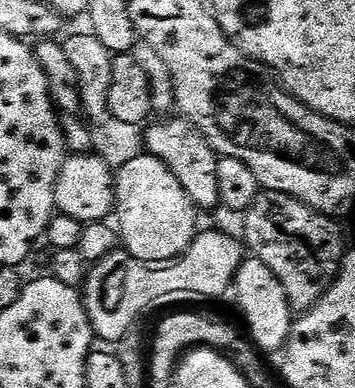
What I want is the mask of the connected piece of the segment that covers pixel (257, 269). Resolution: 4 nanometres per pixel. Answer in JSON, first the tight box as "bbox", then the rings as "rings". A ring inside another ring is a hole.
{"bbox":[231,255,294,354],"rings":[[[248,255],[241,260],[236,277],[232,280],[231,292],[236,293],[236,305],[248,324],[247,336],[253,345],[265,354],[279,354],[288,342],[292,330],[294,310],[286,299],[286,291],[282,291],[282,283],[278,283],[274,271],[262,263],[262,259]],[[268,352],[268,353],[267,353]]]}

